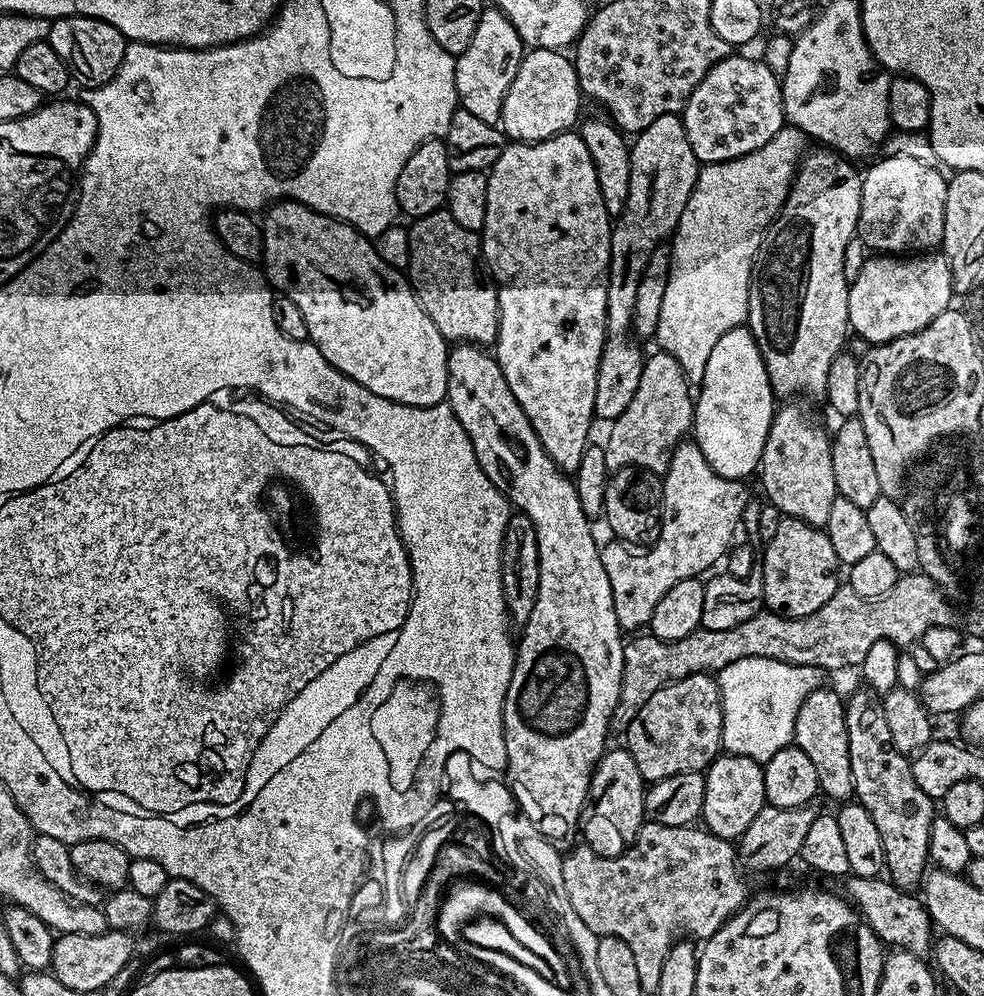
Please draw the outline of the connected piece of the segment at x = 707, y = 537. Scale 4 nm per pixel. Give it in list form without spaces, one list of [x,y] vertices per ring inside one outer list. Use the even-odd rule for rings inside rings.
[[[703,460],[673,461],[670,471],[665,473],[661,484],[663,494],[661,496],[660,530],[655,543],[649,545],[644,551],[631,550],[631,547],[624,541],[617,540],[604,542],[600,547],[602,566],[605,567],[606,576],[610,579],[615,617],[618,618],[621,629],[626,632],[643,629],[640,627],[651,623],[654,608],[658,602],[662,602],[662,594],[666,594],[670,586],[683,580],[703,577],[709,571],[707,568],[711,564],[716,564],[719,560],[721,563],[725,559],[733,545],[732,540],[736,532],[738,534],[744,508],[750,501],[745,481],[722,478],[721,475],[715,474],[713,468]]]

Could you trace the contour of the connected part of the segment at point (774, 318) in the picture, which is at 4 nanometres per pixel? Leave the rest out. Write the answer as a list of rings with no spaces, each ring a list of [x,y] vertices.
[[[835,150],[825,151],[825,156],[820,152],[811,152],[801,159],[786,202],[764,233],[764,241],[760,243],[756,261],[752,264],[750,278],[746,326],[758,342],[773,393],[780,398],[823,397],[826,374],[830,374],[830,362],[834,362],[836,355],[845,347],[844,339],[850,336],[850,281],[842,270],[842,258],[846,254],[846,242],[857,235],[856,223],[862,203],[862,176],[859,171],[856,173],[857,165],[851,159],[841,156]]]

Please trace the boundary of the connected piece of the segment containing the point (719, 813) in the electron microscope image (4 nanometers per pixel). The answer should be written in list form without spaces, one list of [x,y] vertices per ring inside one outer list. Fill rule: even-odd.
[[[720,754],[704,772],[704,781],[706,798],[702,813],[703,827],[723,840],[739,841],[758,812],[766,805],[762,764],[748,757]]]

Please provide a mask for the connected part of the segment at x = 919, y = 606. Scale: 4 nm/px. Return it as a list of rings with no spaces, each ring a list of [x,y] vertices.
[[[918,572],[901,575],[900,579],[896,580],[894,588],[877,600],[864,599],[854,593],[854,588],[846,582],[841,583],[837,585],[833,597],[808,616],[782,616],[776,612],[762,610],[758,615],[736,626],[734,630],[706,630],[699,627],[685,638],[669,641],[658,639],[651,634],[633,635],[631,637],[633,640],[629,639],[624,646],[624,677],[620,687],[618,706],[612,715],[611,731],[620,732],[620,734],[627,733],[630,722],[636,717],[638,710],[642,710],[642,706],[646,706],[646,702],[650,702],[650,698],[658,694],[658,690],[664,688],[665,685],[695,673],[716,674],[732,662],[742,660],[742,658],[764,657],[792,665],[817,666],[826,672],[850,666],[859,667],[868,655],[870,647],[878,640],[891,640],[897,647],[904,648],[906,645],[909,647],[914,643],[920,644],[928,628],[955,625],[956,619],[954,619],[951,604],[951,601],[940,595],[939,586],[932,578]]]

